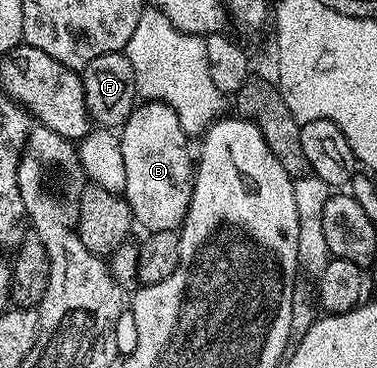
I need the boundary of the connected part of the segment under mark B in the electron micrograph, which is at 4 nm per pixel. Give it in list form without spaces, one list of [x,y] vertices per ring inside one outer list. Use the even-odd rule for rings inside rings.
[[[143,101],[135,105],[134,110],[120,127],[120,141],[124,156],[124,169],[127,177],[124,197],[135,223],[143,226],[143,231],[178,230],[184,216],[188,212],[188,204],[192,200],[194,187],[195,163],[192,154],[186,151],[188,136],[180,128],[180,120],[176,120],[176,112],[163,102]]]

